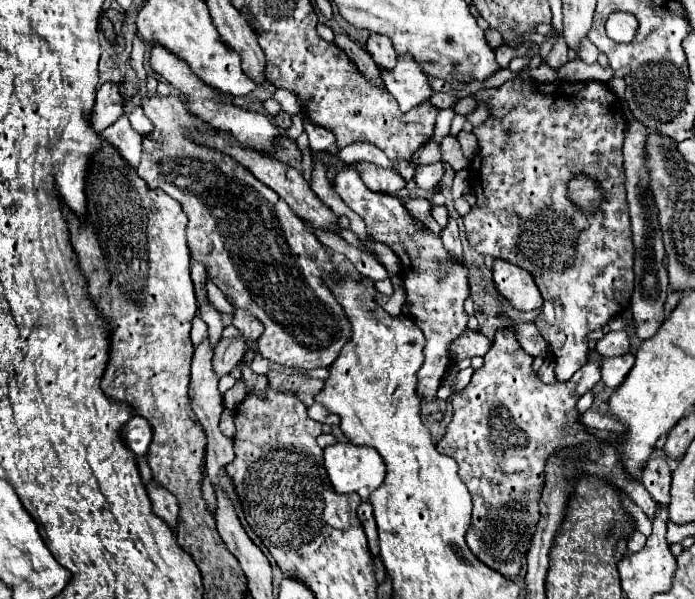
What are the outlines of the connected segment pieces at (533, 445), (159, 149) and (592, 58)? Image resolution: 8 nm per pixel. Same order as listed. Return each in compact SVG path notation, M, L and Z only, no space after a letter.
M500 329L494 337L490 351L484 355L484 365L474 371L470 385L452 397L454 415L444 433L444 437L436 443L436 449L442 455L450 455L458 463L458 475L466 483L472 495L472 525L466 533L466 543L470 551L494 571L516 577L522 569L522 559L528 553L532 535L536 531L536 523L540 517L540 495L544 489L544 467L550 455L558 449L582 449L586 447L590 455L590 465L602 467L606 459L608 447L590 433L580 421L580 411L576 409L576 401L590 391L600 381L600 365L588 361L568 383L564 385L544 385L532 369L532 355L522 351L512 331Z
M172 95L142 99L146 117L154 129L142 137L142 159L138 175L148 183L150 189L162 189L166 195L176 199L188 215L186 237L192 257L202 261L218 285L218 289L232 299L240 309L250 311L264 325L264 335L258 339L258 351L262 357L298 369L330 367L338 357L340 349L352 339L350 321L324 283L326 273L336 273L330 255L316 239L314 231L306 227L270 187L260 183L246 167L234 161L230 155L210 149L204 143L194 141L194 133L214 133L212 127L190 115L184 103Z
M584 39L584 41L580 43L580 59L582 59L584 63L596 63L596 59L598 59L598 49L596 49L596 45L590 43L588 39Z

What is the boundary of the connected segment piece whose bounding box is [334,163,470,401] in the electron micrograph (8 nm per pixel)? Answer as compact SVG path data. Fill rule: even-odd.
M344 163L342 171L336 173L334 179L334 191L342 197L342 201L364 219L370 239L386 243L400 259L402 275L408 275L410 279L404 279L406 289L406 305L408 315L412 321L422 329L426 337L424 345L424 363L418 371L418 395L422 399L436 399L436 391L440 387L440 381L452 367L452 355L450 355L450 343L460 337L468 329L468 315L464 311L464 301L470 297L468 287L468 267L464 261L458 261L454 255L450 255L440 235L432 233L428 227L424 227L420 221L416 221L412 215L406 213L400 199L388 193L376 193L370 191L364 181L360 179L358 163Z

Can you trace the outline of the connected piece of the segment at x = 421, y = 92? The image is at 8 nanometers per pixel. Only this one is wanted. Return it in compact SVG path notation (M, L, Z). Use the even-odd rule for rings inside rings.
M400 57L398 65L390 73L382 71L382 79L384 87L398 101L404 113L422 101L428 101L432 95L428 77L418 69L418 65L414 65L412 57Z

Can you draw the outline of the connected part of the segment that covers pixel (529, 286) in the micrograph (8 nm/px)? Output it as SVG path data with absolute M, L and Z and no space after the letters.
M494 261L494 285L496 291L518 311L534 311L542 307L542 295L534 285L534 279L524 269L510 265L508 261Z

